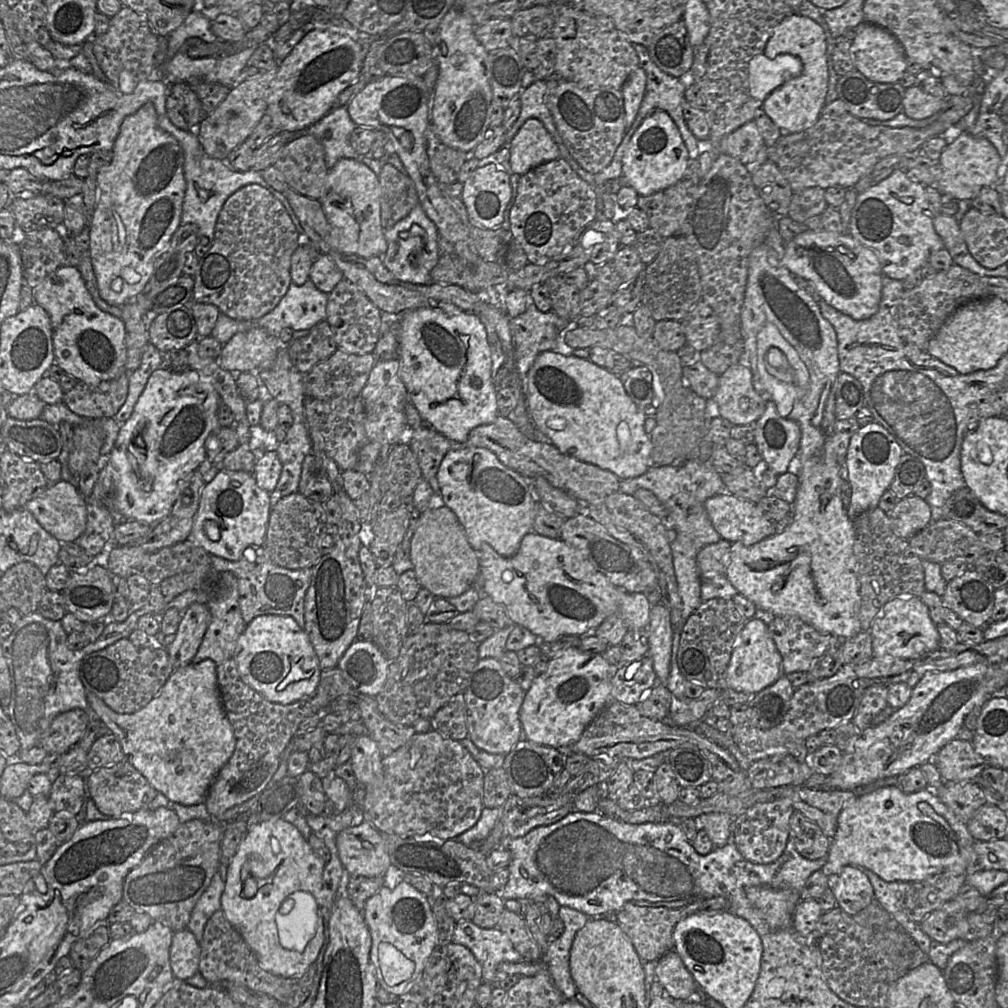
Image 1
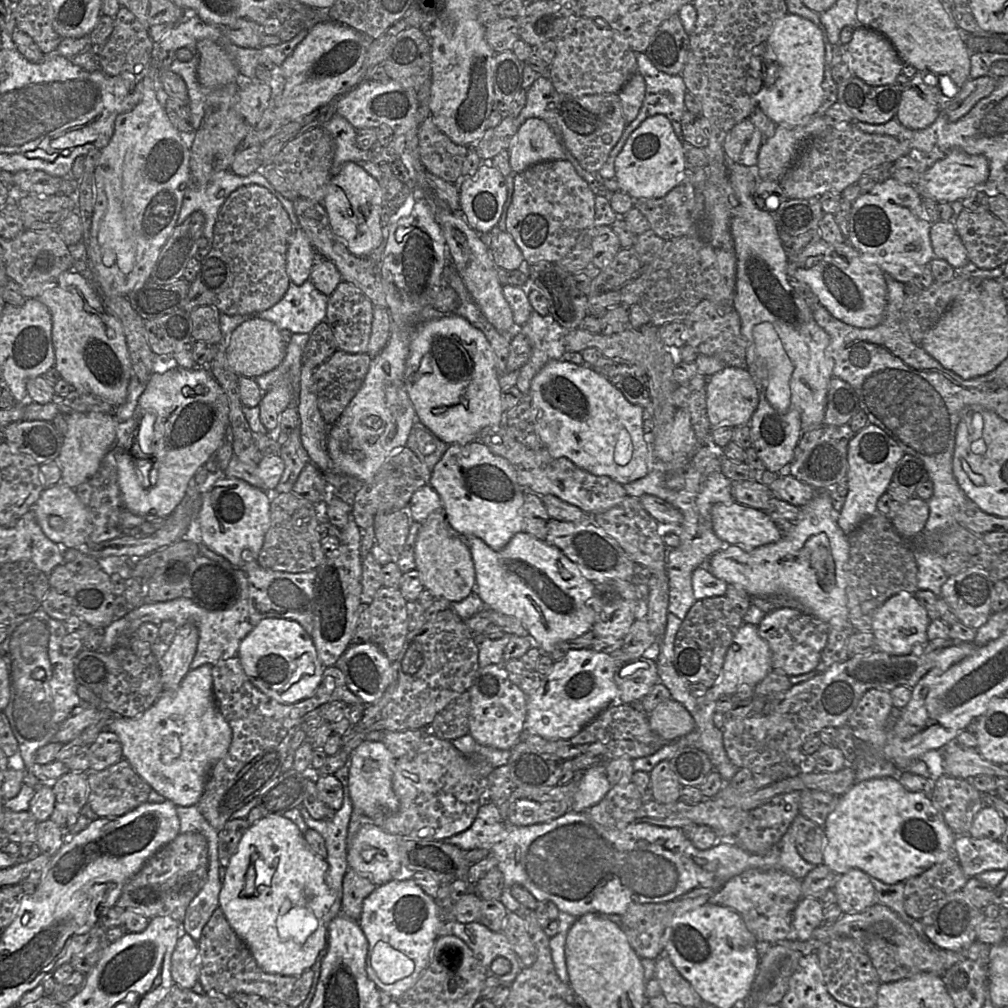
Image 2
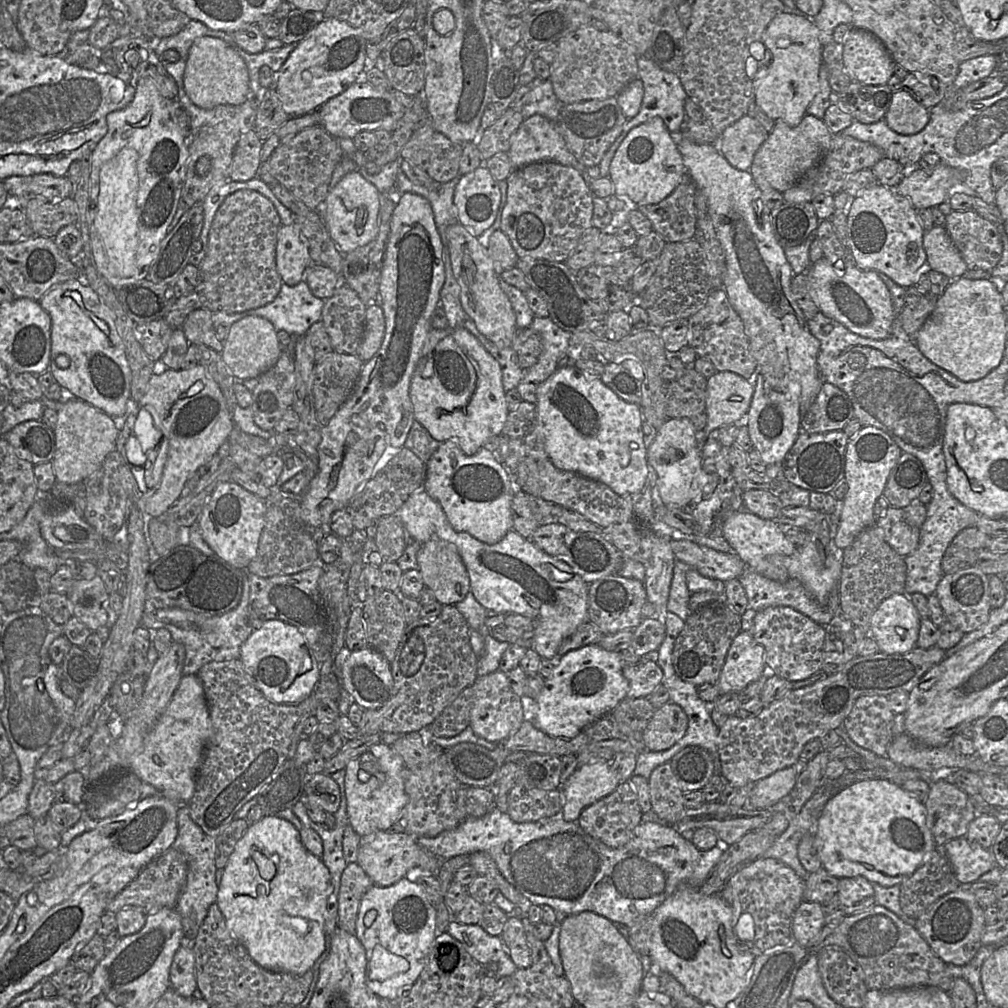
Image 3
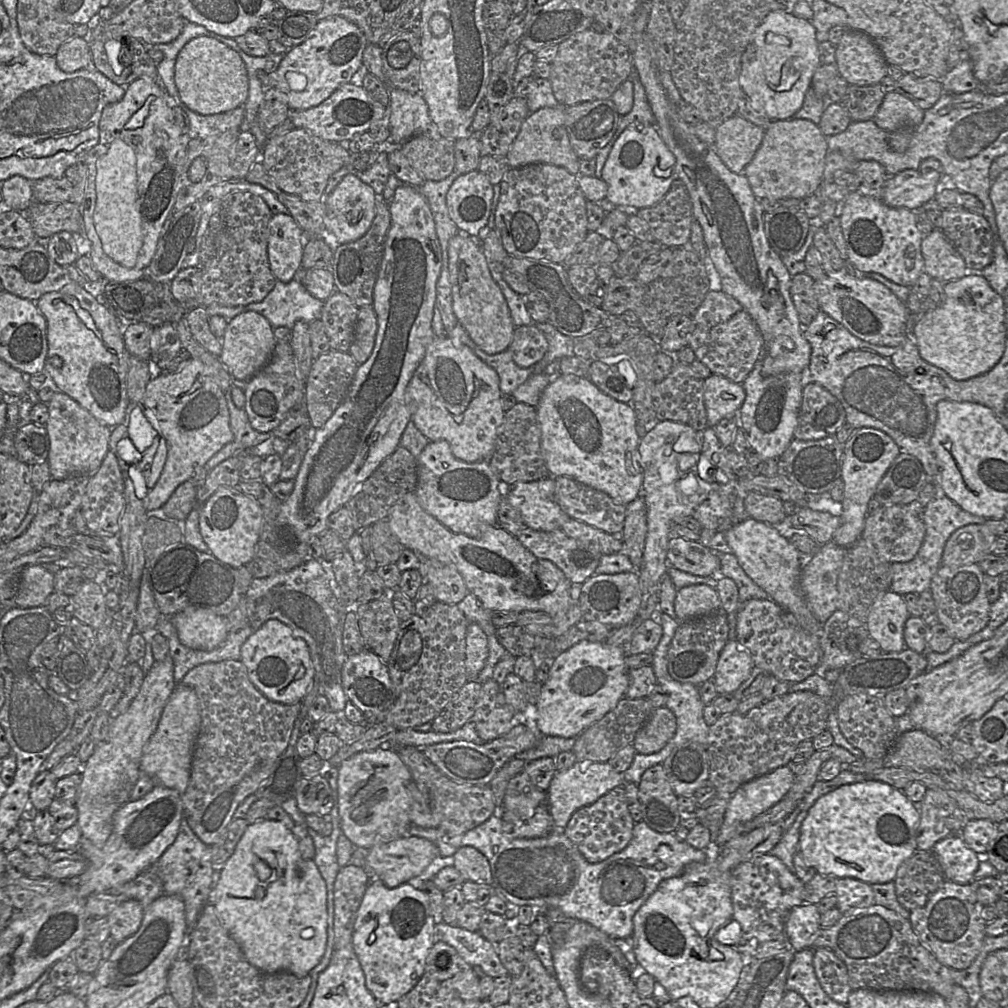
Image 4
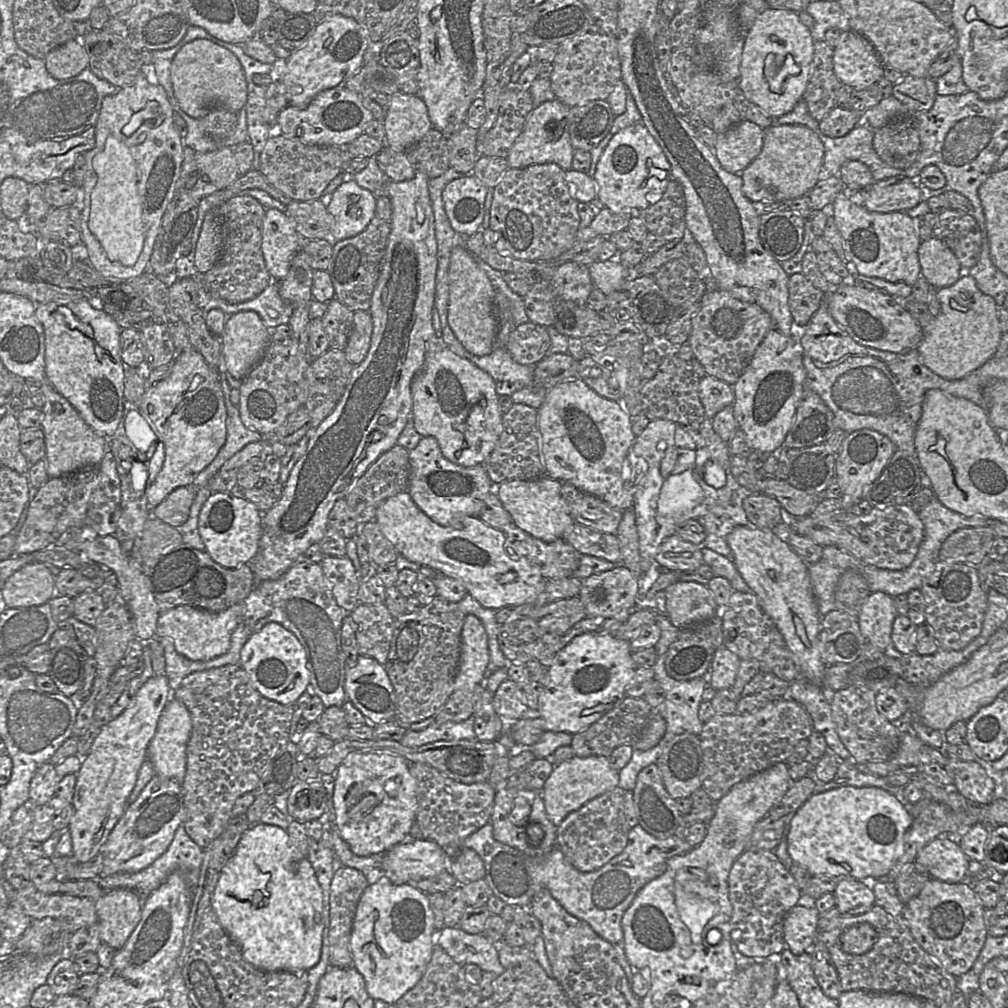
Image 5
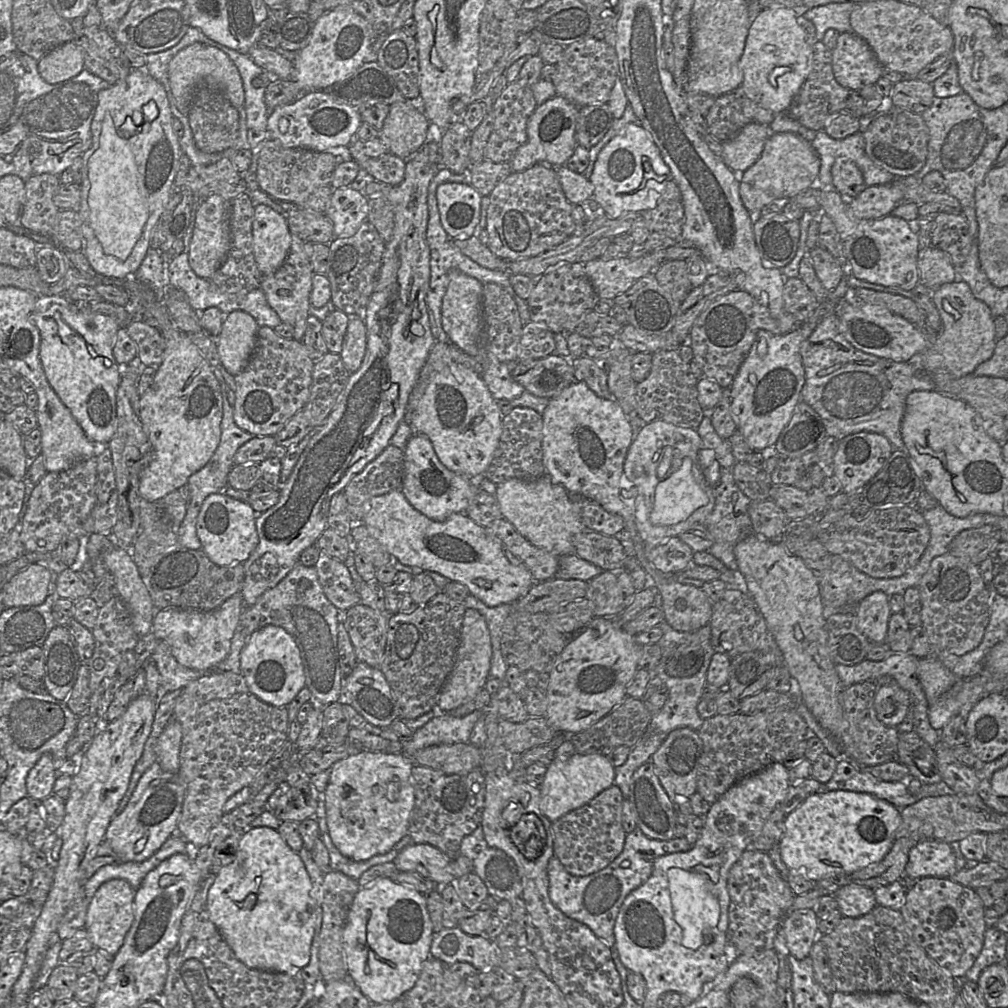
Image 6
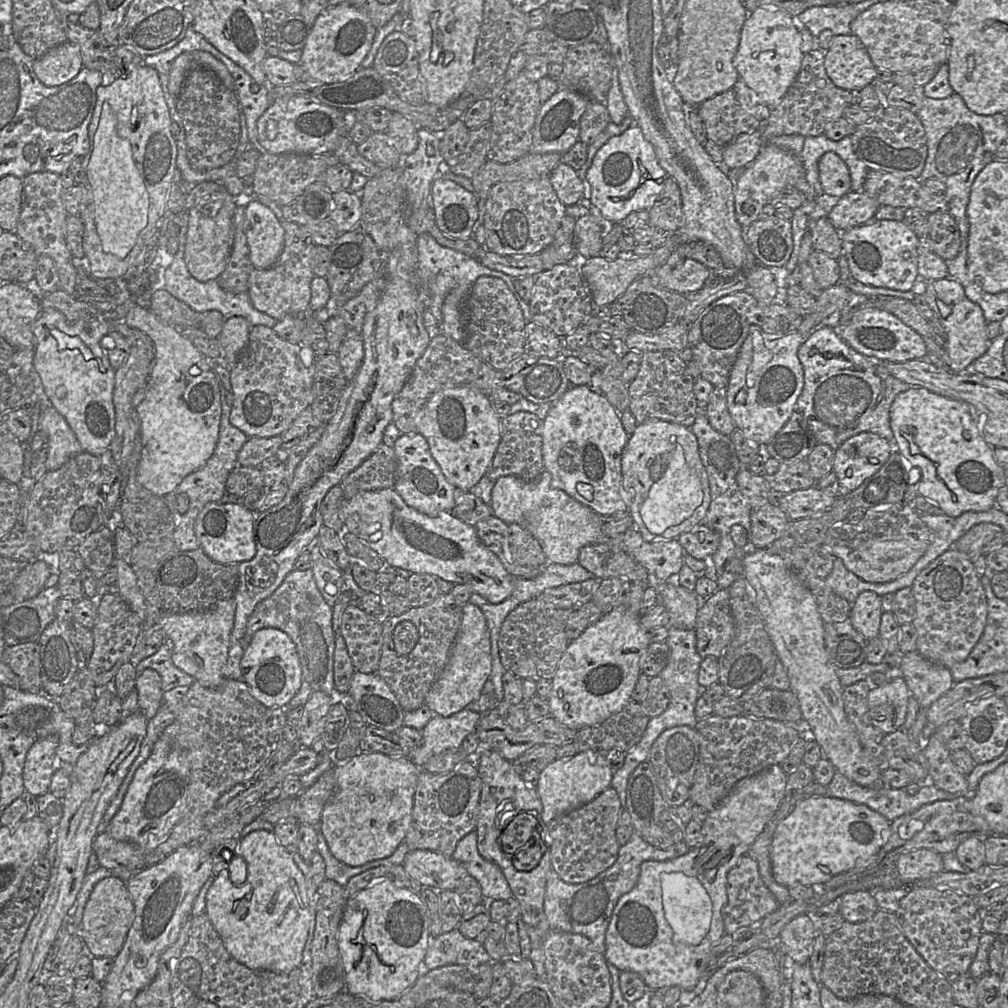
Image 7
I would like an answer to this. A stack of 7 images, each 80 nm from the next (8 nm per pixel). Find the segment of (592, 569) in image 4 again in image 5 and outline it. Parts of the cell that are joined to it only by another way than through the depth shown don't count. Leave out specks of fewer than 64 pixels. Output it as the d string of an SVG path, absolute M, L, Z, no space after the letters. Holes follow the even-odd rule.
M512 521L511 524L504 526L502 530L506 536L505 551L507 556L512 560L519 560L525 557L533 566L536 566L546 580L573 577L574 572L579 566L580 554L564 537L553 542L544 542L535 538L517 527ZM512 545L515 549L511 550Z

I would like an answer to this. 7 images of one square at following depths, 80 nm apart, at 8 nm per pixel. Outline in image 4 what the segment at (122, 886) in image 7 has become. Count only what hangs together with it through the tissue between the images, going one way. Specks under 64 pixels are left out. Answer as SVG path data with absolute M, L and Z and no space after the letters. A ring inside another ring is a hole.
M127 900L117 905L108 915L110 936L120 944L135 934L142 922L144 908L137 900Z

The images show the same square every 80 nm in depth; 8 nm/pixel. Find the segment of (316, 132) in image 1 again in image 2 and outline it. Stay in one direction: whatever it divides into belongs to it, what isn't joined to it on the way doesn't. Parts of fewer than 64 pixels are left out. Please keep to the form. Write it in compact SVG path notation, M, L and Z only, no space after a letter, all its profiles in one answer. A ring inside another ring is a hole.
M335 113L323 126L334 142L334 157L330 176L337 175L343 164L353 162L359 165L360 161L372 158L370 151L360 150L356 143L356 129L341 115Z

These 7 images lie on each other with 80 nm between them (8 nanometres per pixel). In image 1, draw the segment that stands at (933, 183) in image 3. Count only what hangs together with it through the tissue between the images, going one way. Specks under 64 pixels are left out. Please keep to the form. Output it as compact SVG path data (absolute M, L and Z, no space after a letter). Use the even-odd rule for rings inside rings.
M966 131L945 147L938 161L942 167L942 177L930 186L935 187L941 195L949 194L956 200L973 200L983 187L995 188L996 185L1003 183L998 177L998 169L1002 160L995 146L986 138L972 136Z

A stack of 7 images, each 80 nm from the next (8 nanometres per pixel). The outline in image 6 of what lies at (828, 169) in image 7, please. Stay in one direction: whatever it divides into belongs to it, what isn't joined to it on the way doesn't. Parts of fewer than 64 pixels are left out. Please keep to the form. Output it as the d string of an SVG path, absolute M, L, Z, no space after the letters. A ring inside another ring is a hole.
M838 157L832 165L831 175L834 189L844 199L854 198L866 189L862 172L848 158Z

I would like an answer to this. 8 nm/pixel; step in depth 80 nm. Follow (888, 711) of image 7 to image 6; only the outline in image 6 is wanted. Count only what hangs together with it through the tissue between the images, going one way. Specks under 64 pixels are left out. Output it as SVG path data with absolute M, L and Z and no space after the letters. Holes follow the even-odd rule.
M881 685L875 693L873 706L877 718L886 726L896 727L907 714L910 696L895 685Z

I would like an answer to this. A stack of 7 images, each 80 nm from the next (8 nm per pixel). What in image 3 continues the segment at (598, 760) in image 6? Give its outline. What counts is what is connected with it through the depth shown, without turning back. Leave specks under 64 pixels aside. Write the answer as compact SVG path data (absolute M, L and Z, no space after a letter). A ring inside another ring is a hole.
M598 761L578 766L560 787L563 794L562 818L567 822L577 821L586 807L612 793L620 783L620 779L611 770L609 763Z

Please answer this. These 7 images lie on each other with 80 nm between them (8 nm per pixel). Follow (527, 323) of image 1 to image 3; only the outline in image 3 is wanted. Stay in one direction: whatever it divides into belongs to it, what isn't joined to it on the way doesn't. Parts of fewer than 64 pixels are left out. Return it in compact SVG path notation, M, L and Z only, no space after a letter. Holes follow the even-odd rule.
M534 316L529 327L540 336L542 351L537 362L526 370L516 390L523 401L536 404L537 387L557 370L558 362L563 356L568 355L578 360L580 347L571 347L571 333L558 327L549 316Z

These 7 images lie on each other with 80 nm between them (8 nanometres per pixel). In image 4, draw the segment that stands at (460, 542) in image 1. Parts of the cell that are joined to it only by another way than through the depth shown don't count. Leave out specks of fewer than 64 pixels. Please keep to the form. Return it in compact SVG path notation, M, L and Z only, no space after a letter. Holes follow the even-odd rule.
M421 558L421 568L418 570L423 581L433 587L436 601L458 604L469 593L463 577L451 565L433 558Z

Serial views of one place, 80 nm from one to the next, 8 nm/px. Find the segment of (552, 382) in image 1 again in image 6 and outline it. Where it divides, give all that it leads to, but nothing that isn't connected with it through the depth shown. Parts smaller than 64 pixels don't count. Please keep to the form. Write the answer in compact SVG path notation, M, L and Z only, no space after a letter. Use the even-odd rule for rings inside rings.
M574 381L569 386L567 386L565 389L561 391L561 393L554 397L549 399L549 404L544 410L542 417L542 441L541 441L541 447L542 447L542 459L543 459L543 465L546 470L546 474L551 478L551 481L556 484L562 485L569 493L571 494L579 494L582 495L588 499L591 499L598 504L600 504L607 512L617 514L621 516L624 520L625 526L624 529L626 532L629 533L631 540L634 544L635 554L636 558L641 565L641 567L645 570L649 578L652 578L654 581L658 581L659 578L666 578L669 575L676 575L676 574L664 574L660 570L658 570L647 558L645 555L645 543L642 540L636 523L635 523L635 497L630 497L630 494L628 493L629 490L627 488L621 488L621 478L623 475L623 466L624 461L627 455L627 451L632 443L632 429L631 425L629 423L628 416L623 412L621 406L617 403L615 400L605 399L602 397L599 397L596 395L585 382L583 381Z

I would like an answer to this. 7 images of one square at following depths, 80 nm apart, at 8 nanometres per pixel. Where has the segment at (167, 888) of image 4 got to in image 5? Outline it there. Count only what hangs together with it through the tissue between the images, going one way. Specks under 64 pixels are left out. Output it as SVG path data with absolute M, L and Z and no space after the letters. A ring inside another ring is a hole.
M182 824L176 829L172 842L167 850L152 864L136 873L117 873L107 877L97 877L95 880L105 891L123 888L130 889L140 895L148 895L159 888L172 872L180 872L193 894L199 879L200 868L203 860L203 849L199 847L187 834Z

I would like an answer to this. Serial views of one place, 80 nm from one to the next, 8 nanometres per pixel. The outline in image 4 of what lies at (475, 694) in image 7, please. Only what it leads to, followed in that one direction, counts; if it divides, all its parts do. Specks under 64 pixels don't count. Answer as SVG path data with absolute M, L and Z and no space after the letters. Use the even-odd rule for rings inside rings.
M469 623L465 640L466 675L468 680L476 680L488 658L487 637L477 623Z

